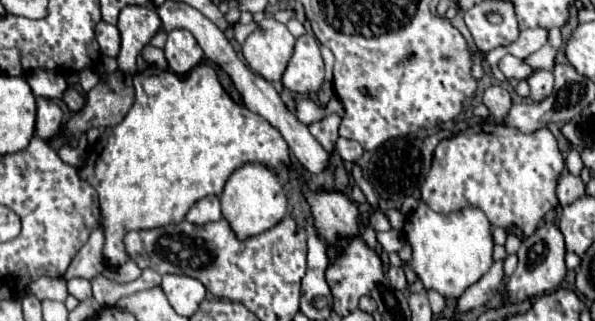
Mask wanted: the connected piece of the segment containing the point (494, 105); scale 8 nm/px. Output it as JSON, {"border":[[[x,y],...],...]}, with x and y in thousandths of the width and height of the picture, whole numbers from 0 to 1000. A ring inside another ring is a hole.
{"border":[[[825,268],[812,293],[812,324],[822,343],[818,374],[832,380],[832,386],[845,386],[845,368],[852,361],[852,343],[859,336],[859,299],[852,280],[845,280],[839,268]]]}

